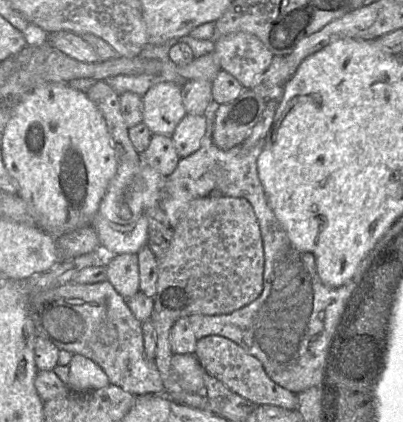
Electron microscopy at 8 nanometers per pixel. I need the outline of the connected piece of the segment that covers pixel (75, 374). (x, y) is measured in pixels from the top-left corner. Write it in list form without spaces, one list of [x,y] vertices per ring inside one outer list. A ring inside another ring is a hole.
[[[73,354],[69,362],[68,386],[71,392],[86,393],[109,385],[103,369],[91,359]]]

